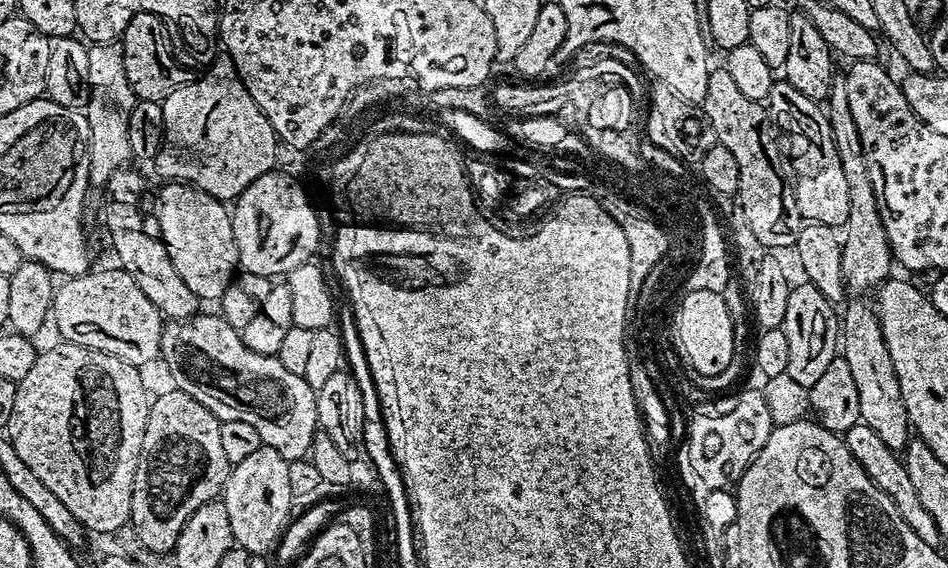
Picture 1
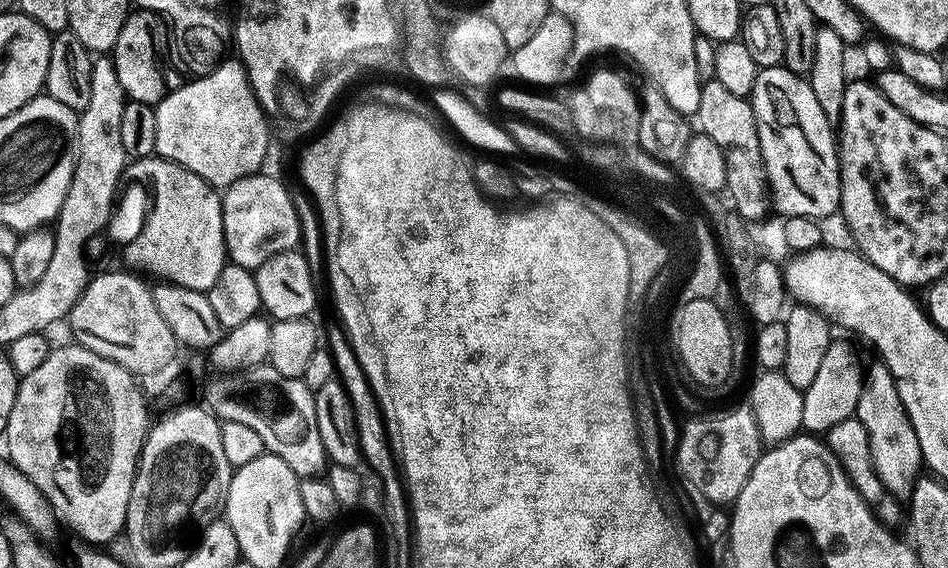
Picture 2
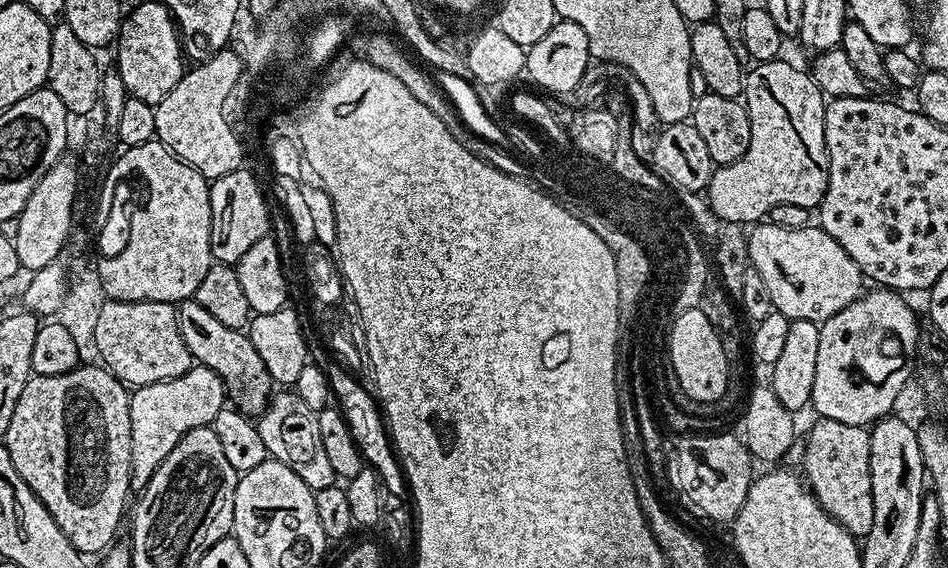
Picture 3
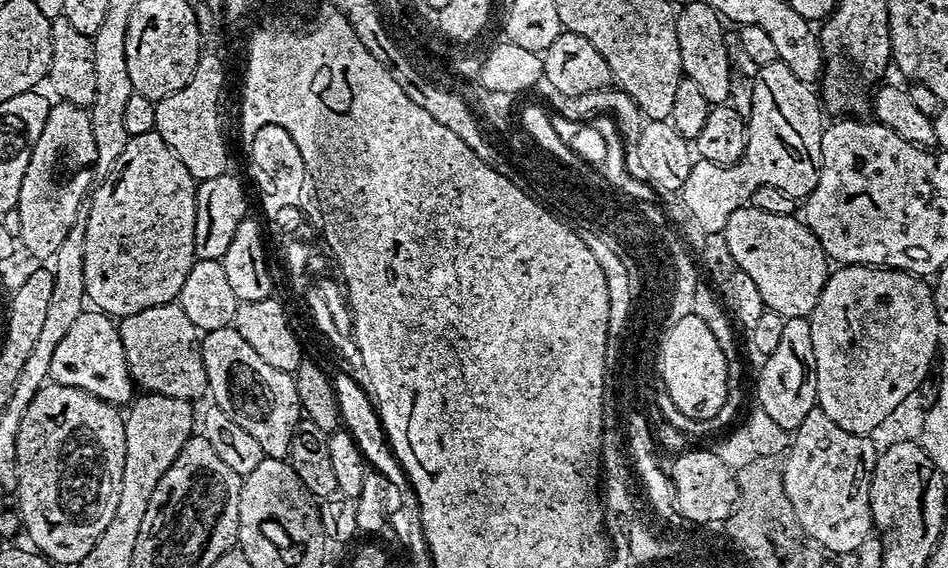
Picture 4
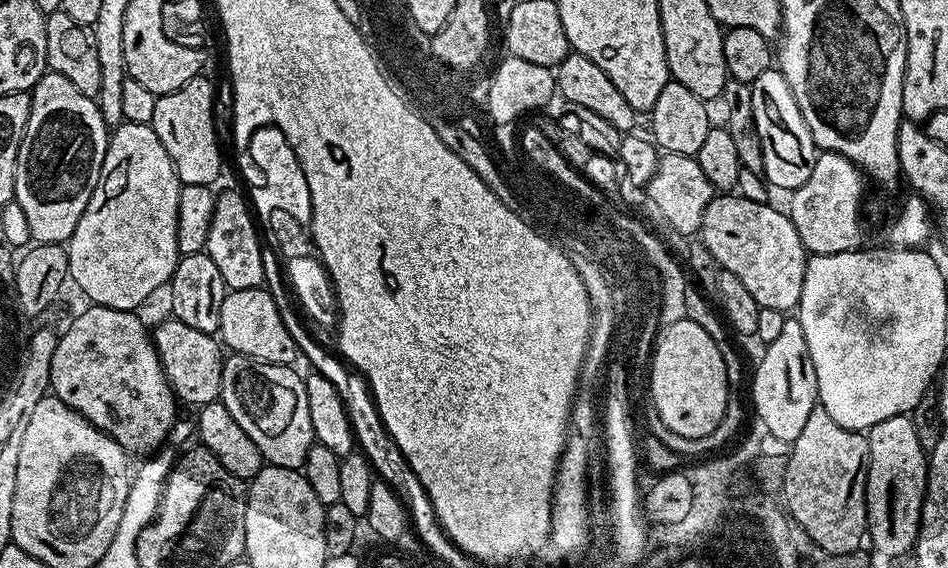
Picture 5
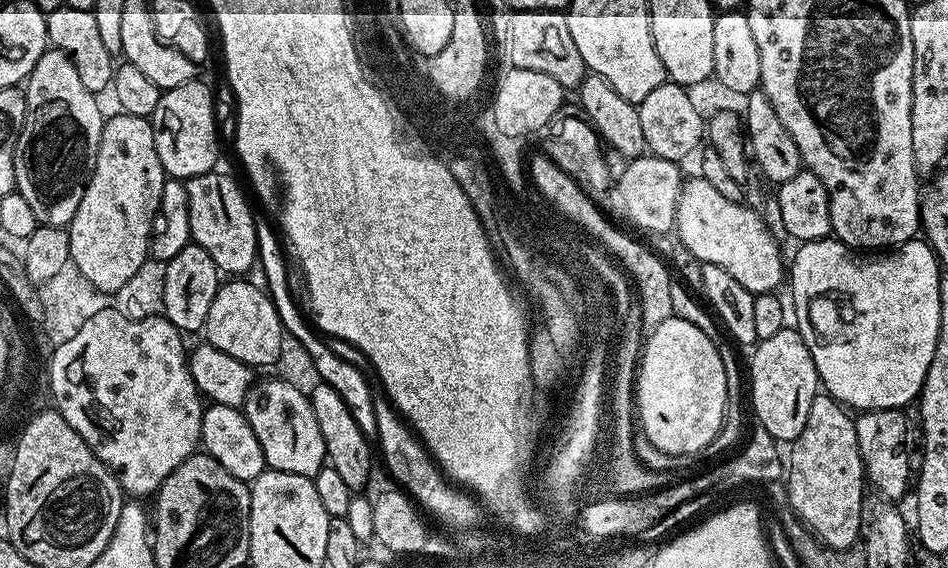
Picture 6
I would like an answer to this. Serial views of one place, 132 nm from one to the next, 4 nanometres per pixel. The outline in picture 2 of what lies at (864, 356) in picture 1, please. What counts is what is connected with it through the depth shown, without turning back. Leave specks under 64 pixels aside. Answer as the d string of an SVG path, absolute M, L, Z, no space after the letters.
M880 366L880 369L867 379L863 391L860 392L860 401L854 416L862 422L862 426L866 426L874 470L888 495L893 498L911 497L912 489L921 475L920 468L922 469L918 434L914 434L914 426L896 389L896 380L887 367Z

